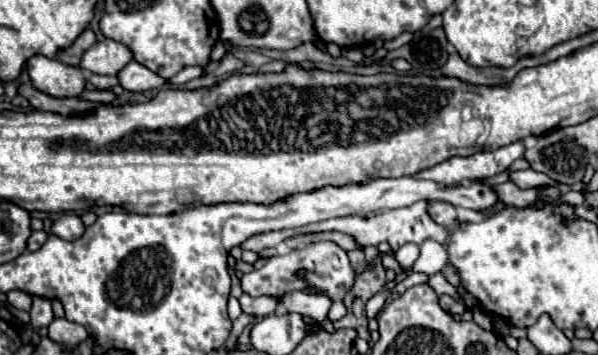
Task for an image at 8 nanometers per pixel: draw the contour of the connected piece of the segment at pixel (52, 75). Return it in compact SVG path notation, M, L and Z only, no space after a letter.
M35 55L27 61L27 73L33 87L51 97L79 97L85 91L83 71L63 65L59 59Z

